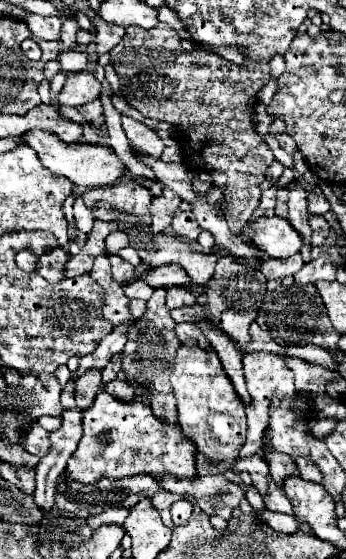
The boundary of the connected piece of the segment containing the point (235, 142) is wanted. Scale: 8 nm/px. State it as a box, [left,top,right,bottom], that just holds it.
[110,22,274,224]

